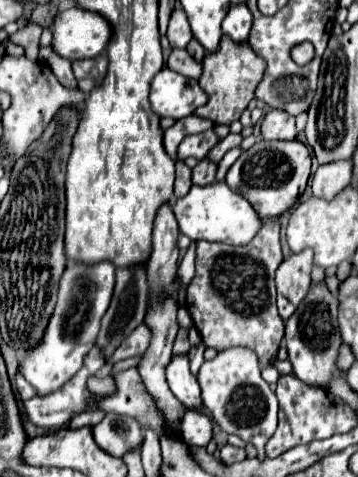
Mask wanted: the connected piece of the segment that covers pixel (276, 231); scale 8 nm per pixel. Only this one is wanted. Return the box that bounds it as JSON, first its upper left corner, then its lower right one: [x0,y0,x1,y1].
[188,220,284,366]

